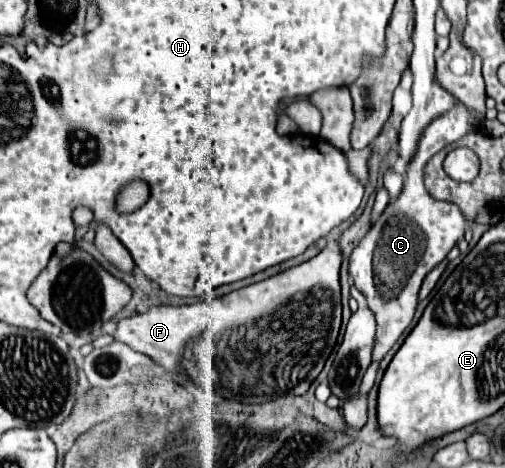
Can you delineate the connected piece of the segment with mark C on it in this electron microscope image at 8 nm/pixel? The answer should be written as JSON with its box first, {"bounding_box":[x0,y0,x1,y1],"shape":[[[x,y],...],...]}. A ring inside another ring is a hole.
{"bounding_box":[349,102,477,360],"shape":[[[463,102],[431,120],[431,124],[421,132],[417,150],[409,160],[401,194],[387,204],[383,214],[371,224],[369,232],[349,256],[349,276],[353,278],[353,286],[367,298],[367,304],[377,318],[373,360],[381,360],[411,324],[423,278],[441,260],[445,260],[449,250],[465,234],[467,218],[459,206],[453,202],[439,202],[423,188],[423,168],[435,152],[443,150],[451,142],[461,140],[475,128],[477,122]]]}

